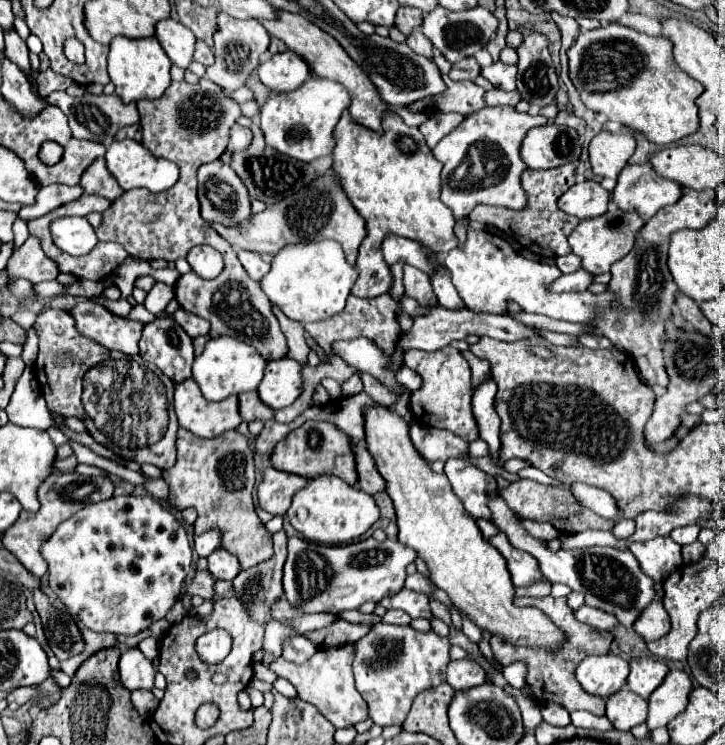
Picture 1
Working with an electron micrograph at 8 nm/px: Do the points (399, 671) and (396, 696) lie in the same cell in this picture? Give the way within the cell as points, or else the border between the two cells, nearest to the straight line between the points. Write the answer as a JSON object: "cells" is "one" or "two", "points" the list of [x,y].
{"cells":"one","points":[[395,682]]}

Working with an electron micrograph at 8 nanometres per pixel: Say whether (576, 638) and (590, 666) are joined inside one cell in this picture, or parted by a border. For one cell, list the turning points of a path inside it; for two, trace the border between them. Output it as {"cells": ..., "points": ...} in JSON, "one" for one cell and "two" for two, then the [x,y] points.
{"cells":"two","points":[[606,700],[589,695],[581,687],[576,676],[576,670],[579,663],[585,657],[601,656],[610,653]]}

